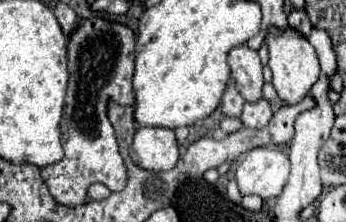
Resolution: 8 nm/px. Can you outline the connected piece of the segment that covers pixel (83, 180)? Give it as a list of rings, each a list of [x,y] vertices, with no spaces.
[[[99,16],[81,20],[75,34],[69,38],[69,88],[61,120],[65,156],[63,160],[41,168],[41,178],[61,206],[85,204],[87,188],[95,182],[105,184],[113,192],[123,190],[127,184],[127,168],[119,154],[115,130],[107,118],[107,104],[111,100],[123,106],[135,104],[135,92],[131,86],[133,48],[135,34],[129,26]]]

